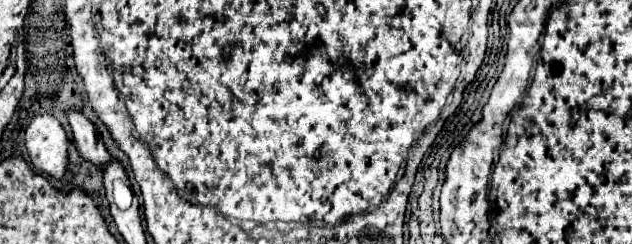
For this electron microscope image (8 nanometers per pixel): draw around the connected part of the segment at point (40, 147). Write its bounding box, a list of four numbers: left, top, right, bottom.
[26,115,68,179]

